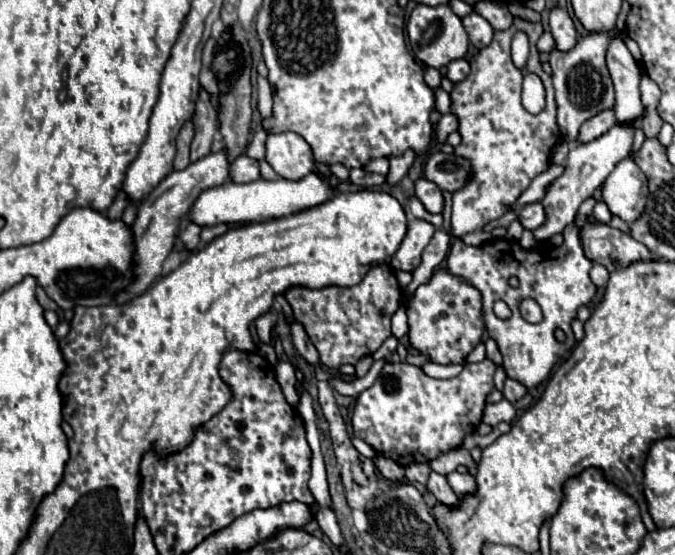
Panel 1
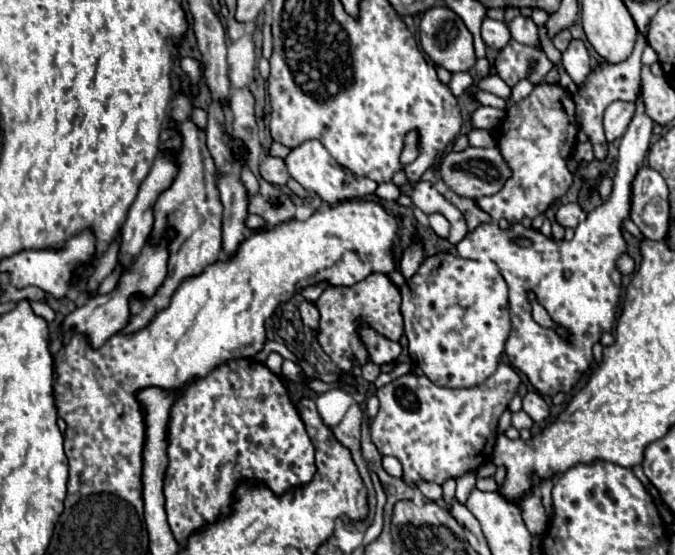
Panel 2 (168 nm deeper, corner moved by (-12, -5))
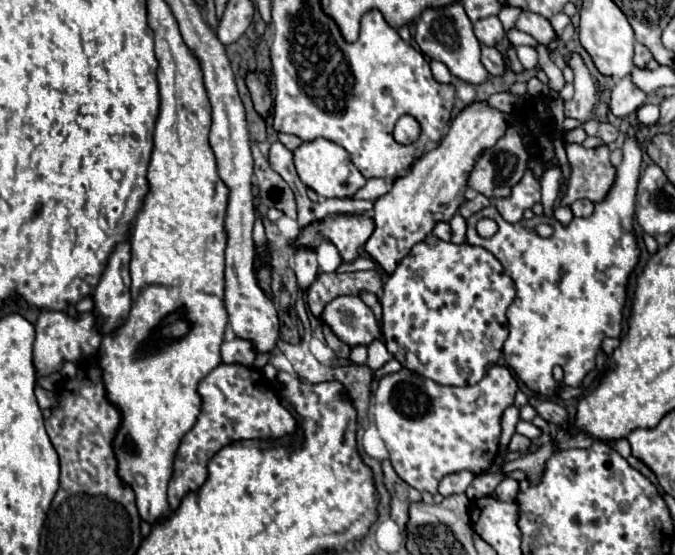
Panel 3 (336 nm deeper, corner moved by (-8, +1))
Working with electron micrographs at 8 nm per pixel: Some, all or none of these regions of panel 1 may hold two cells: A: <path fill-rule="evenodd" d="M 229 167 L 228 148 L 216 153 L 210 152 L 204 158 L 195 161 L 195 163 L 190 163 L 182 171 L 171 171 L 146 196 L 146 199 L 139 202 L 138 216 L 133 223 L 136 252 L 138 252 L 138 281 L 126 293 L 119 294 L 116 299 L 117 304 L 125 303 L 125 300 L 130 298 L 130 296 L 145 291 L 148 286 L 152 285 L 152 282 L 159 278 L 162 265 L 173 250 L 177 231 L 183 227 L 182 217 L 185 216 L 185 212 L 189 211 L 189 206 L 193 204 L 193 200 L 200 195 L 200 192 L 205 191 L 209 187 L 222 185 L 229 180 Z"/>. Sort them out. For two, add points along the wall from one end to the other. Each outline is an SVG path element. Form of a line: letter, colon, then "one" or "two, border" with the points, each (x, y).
A: one

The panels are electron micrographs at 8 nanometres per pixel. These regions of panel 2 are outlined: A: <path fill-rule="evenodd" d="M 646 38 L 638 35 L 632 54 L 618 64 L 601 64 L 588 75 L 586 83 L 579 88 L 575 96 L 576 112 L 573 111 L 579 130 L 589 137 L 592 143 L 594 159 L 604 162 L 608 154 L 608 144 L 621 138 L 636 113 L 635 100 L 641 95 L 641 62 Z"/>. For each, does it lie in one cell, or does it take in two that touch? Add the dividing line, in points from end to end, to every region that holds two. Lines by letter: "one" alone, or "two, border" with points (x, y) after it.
A: two, border (634, 102), (616, 99), (603, 111), (602, 129), (605, 139), (609, 142)

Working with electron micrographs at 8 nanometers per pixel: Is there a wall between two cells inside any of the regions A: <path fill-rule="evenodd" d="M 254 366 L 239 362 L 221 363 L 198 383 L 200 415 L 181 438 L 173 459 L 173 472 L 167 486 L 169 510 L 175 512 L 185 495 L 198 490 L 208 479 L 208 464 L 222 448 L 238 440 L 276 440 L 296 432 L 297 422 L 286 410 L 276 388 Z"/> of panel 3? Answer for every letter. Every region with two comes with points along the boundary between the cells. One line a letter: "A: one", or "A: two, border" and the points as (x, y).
A: one

